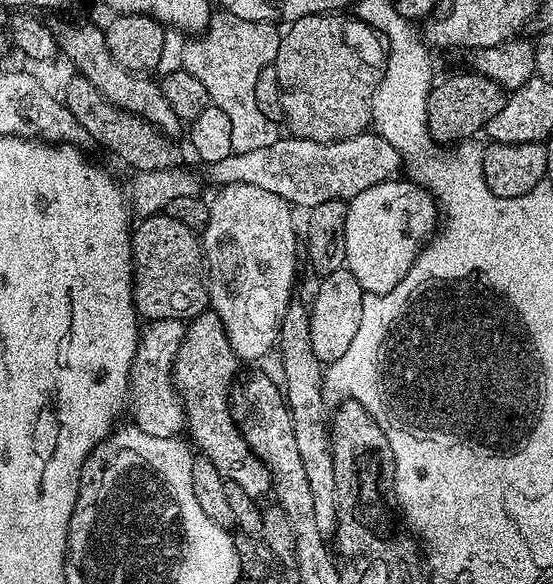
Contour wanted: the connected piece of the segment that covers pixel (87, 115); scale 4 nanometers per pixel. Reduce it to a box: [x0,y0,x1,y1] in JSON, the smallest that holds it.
[62,74,181,172]

